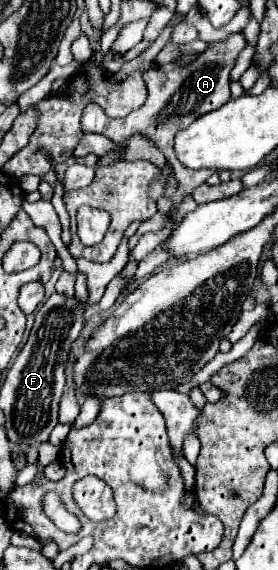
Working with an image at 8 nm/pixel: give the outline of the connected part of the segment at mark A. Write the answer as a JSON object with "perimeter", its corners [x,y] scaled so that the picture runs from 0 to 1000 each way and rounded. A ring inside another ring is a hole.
{"perimeter":[[[831,60],[809,74],[759,77],[752,88],[730,91],[680,116],[601,112],[601,116],[558,116],[558,119],[522,123],[514,137],[522,137],[522,151],[529,151],[536,168],[529,168],[522,182],[500,193],[471,196],[450,207],[385,207],[378,193],[363,193],[335,179],[320,186],[306,186],[299,204],[291,204],[299,232],[349,232],[349,235],[371,235],[371,239],[399,242],[406,249],[421,249],[421,263],[399,263],[399,270],[363,274],[342,291],[299,291],[299,288],[248,291],[248,298],[234,302],[234,312],[227,312],[227,330],[255,333],[255,330],[306,330],[306,326],[320,326],[349,291],[392,291],[392,284],[442,281],[442,274],[450,274],[450,249],[464,249],[464,242],[478,235],[522,235],[550,249],[550,256],[572,267],[586,267],[586,274],[601,277],[601,284],[629,298],[629,309],[637,309],[637,319],[644,319],[644,330],[637,330],[637,337],[622,344],[622,365],[629,365],[665,340],[687,340],[694,330],[723,326],[773,298],[665,298],[665,291],[651,291],[651,284],[637,284],[637,274],[629,274],[629,263],[622,263],[622,242],[629,242],[637,228],[665,228],[665,221],[701,214],[723,200],[745,200],[752,193],[781,193],[781,186],[824,179],[824,168],[817,168],[824,126],[838,119],[838,109],[845,109],[853,95],[874,84],[881,84],[874,60]]]}

